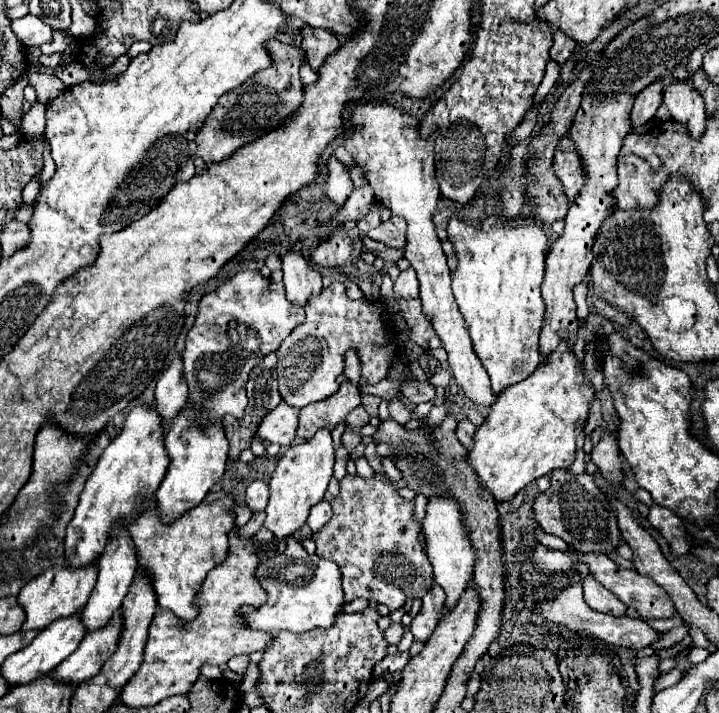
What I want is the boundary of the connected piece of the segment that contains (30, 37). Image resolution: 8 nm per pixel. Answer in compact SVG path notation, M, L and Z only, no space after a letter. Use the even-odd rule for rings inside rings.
M32 14L12 20L12 30L28 48L52 42L52 32L54 32L52 28L48 28L48 24L44 24L40 18Z

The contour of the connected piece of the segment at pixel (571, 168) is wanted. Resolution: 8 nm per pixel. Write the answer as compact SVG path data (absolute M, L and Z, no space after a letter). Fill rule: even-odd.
M562 136L558 140L558 146L554 150L554 172L564 184L566 196L572 202L576 194L580 194L580 188L588 174L584 174L584 162L580 160L576 144L572 144L570 136Z

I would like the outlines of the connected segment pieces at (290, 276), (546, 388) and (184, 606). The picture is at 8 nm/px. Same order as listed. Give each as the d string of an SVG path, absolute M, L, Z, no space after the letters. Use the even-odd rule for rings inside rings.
M288 248L282 256L284 270L284 286L290 302L306 304L312 294L322 290L322 272L310 260L302 256L302 252Z
M562 342L548 358L546 364L540 366L532 376L526 380L512 384L502 394L498 394L496 402L490 406L490 412L484 424L474 434L474 446L468 450L468 466L478 476L478 484L488 490L498 504L510 502L522 488L526 488L532 480L556 470L568 468L574 462L576 452L576 436L582 432L584 422L588 418L588 402L594 398L590 384L584 380L584 374L578 366L578 358L568 346Z
M210 492L202 504L188 510L172 524L162 524L154 510L146 510L128 526L136 548L138 572L150 576L156 602L162 610L170 610L182 622L198 616L196 596L200 594L206 574L228 556L228 532L234 528L234 496L228 492Z

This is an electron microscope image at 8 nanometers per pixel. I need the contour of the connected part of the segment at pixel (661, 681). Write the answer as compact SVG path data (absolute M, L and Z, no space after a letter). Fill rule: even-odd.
M674 668L667 673L660 675L655 684L656 694L670 686L677 684L682 678L681 672Z

